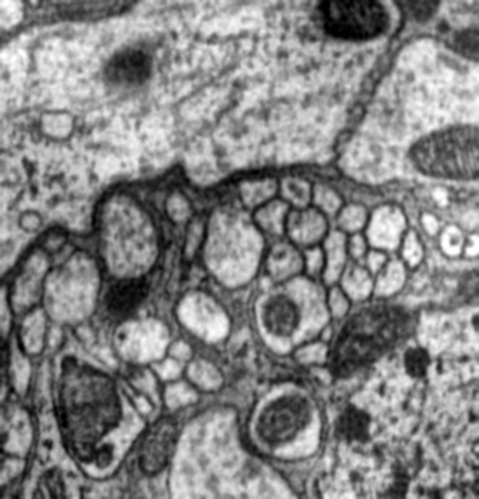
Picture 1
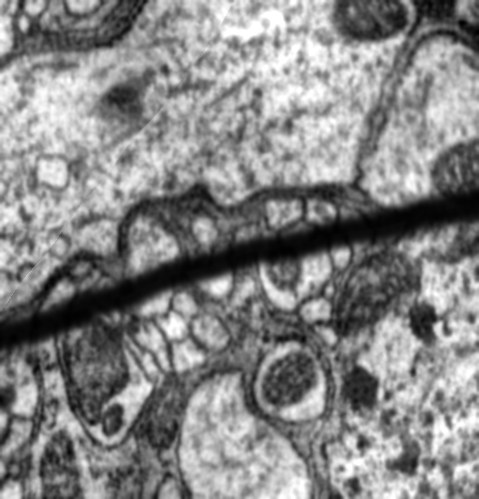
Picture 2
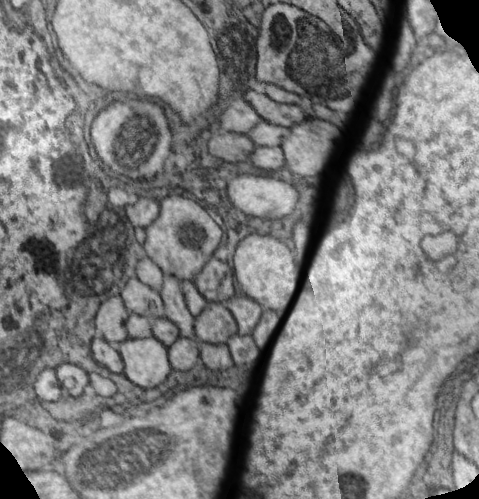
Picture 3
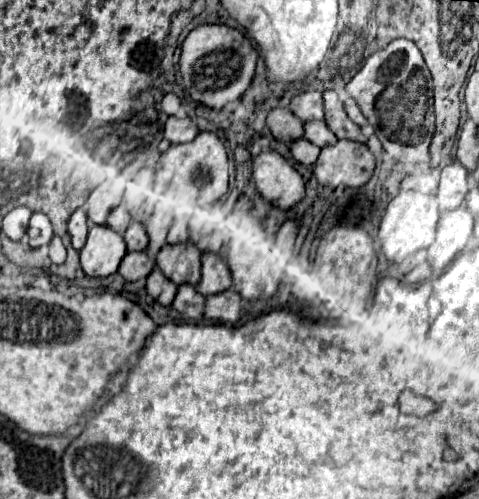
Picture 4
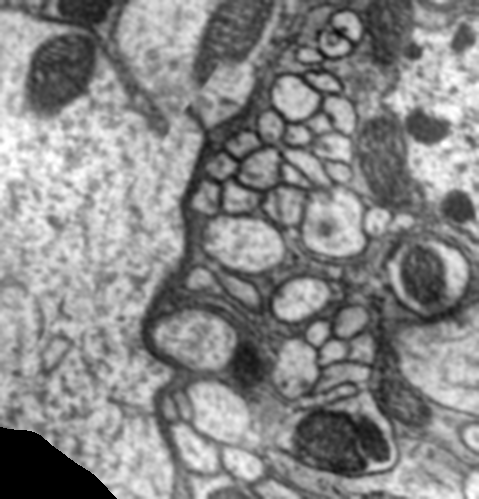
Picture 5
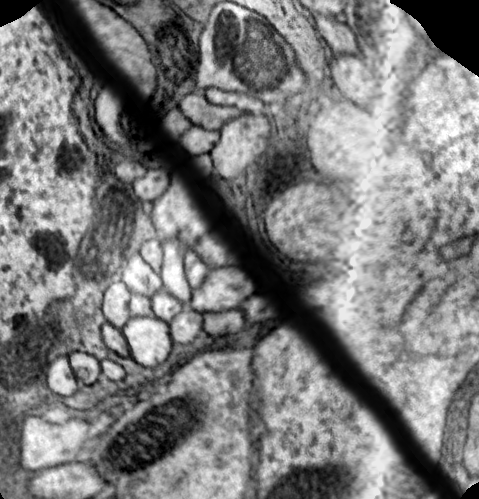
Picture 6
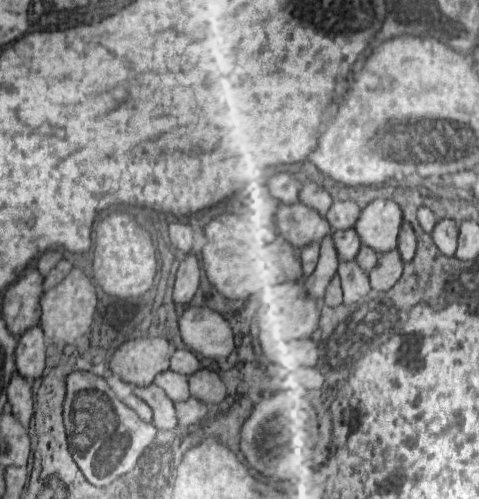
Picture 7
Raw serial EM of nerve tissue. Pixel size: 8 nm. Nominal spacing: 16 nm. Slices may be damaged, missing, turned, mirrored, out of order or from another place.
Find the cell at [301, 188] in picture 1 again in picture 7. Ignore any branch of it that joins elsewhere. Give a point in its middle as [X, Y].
[283, 186]

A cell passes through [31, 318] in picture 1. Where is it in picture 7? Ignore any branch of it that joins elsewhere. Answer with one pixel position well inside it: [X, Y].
[31, 350]

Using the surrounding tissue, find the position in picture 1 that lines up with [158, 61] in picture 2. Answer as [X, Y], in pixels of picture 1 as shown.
[166, 27]

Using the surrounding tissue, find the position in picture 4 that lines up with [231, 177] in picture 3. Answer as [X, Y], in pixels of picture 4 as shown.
[266, 150]

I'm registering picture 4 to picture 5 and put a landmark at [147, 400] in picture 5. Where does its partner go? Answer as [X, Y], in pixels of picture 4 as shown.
[419, 296]

